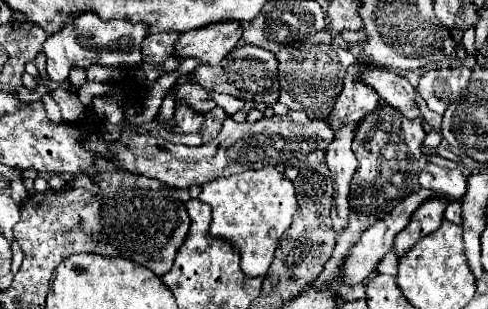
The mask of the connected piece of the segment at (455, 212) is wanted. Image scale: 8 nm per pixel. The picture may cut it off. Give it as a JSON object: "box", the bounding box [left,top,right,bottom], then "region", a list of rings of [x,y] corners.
{"box":[445,201,463,225],"region":[[[453,201],[453,203],[447,205],[447,209],[445,209],[445,219],[449,219],[449,221],[455,223],[455,225],[461,225],[461,223],[463,223],[463,219],[461,219],[461,203],[459,203],[459,201]]]}

